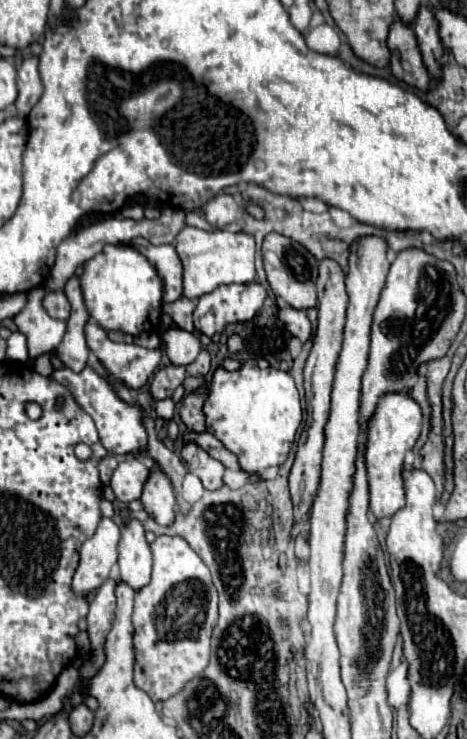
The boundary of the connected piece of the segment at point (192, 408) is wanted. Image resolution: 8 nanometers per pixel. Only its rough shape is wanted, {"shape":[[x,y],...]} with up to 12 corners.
{"shape":[[208,384],[180,402],[180,418],[190,432],[206,432],[204,398]]}

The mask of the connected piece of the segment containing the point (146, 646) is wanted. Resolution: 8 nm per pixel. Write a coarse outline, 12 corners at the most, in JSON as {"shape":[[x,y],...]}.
{"shape":[[180,536],[150,544],[134,684],[168,700],[208,666],[218,594]]}

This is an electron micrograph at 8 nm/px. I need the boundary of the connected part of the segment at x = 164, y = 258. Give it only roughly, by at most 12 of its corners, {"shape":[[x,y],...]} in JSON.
{"shape":[[132,246],[156,266],[164,300],[182,298],[184,268],[174,246]]}

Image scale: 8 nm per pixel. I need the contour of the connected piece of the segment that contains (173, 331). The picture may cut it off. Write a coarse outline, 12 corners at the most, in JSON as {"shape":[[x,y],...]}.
{"shape":[[182,328],[160,332],[170,362],[186,366],[202,350],[198,334]]}

